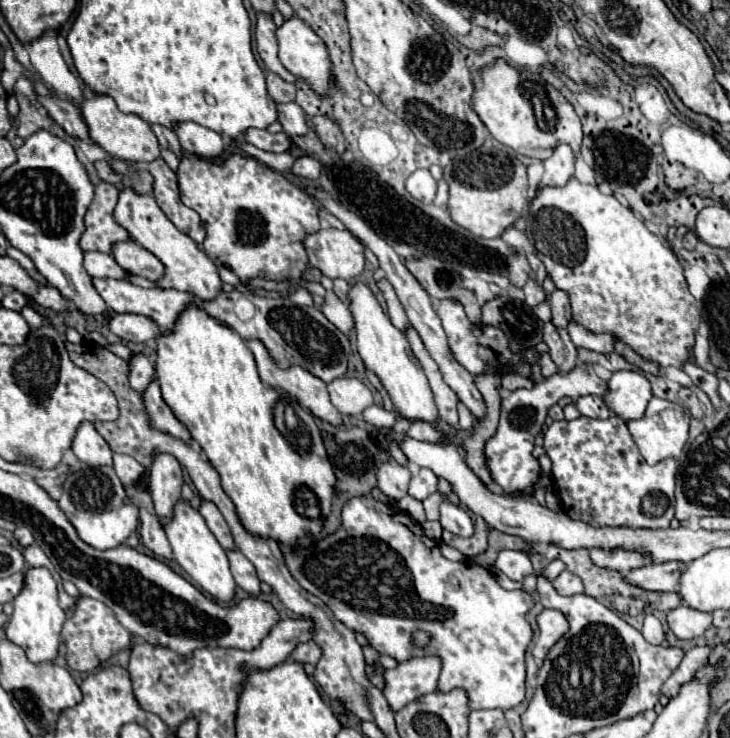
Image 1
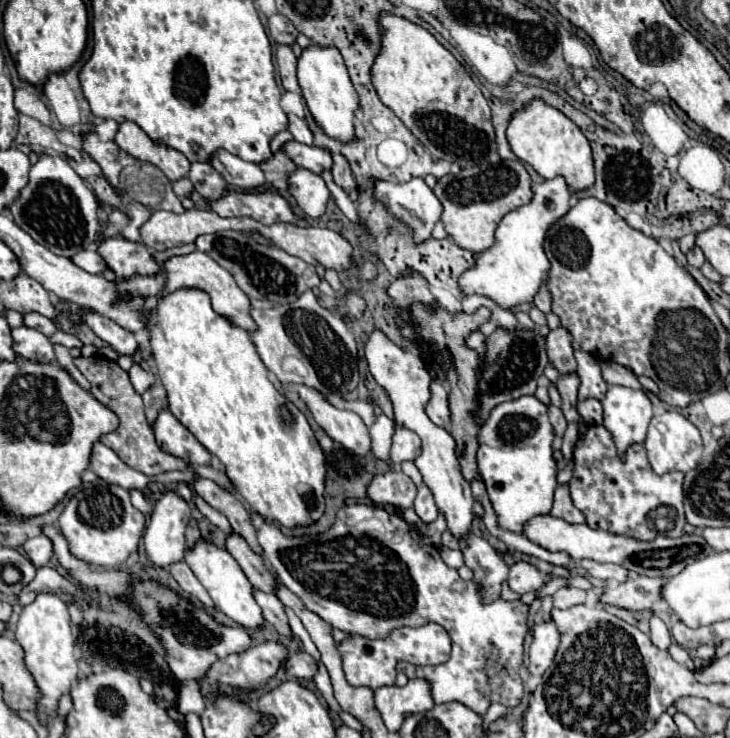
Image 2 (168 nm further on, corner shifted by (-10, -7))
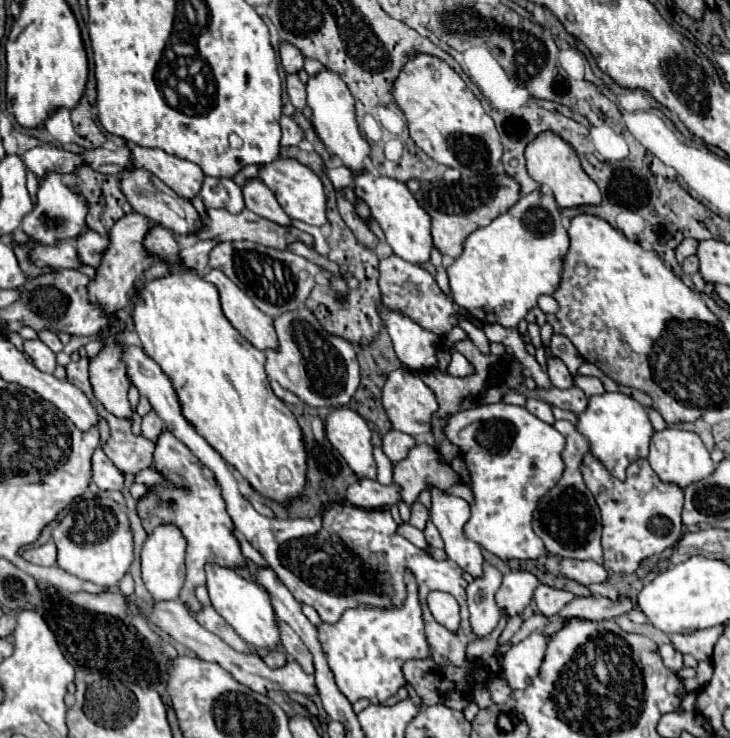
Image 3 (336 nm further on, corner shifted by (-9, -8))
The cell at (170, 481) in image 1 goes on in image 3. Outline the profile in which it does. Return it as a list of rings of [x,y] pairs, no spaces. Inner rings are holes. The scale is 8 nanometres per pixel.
[[[160,523],[146,537],[146,541],[142,545],[142,579],[144,579],[146,589],[154,597],[154,601],[178,599],[178,593],[186,579],[184,551],[186,551],[186,539],[174,523]]]

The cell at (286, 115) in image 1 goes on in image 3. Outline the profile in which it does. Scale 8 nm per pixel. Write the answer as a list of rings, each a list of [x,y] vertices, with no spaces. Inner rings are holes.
[[[282,115],[280,127],[282,127],[282,141],[280,141],[280,143],[282,143],[284,147],[288,147],[288,145],[298,145],[300,139],[304,137],[302,129],[300,129],[300,127],[294,123],[294,119],[288,117],[288,115]]]

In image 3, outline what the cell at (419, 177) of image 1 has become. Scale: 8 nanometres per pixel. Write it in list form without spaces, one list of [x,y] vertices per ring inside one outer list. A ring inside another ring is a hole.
[[[344,165],[324,167],[324,173],[328,175],[334,187],[352,189],[358,195],[358,199],[362,199],[370,207],[370,213],[380,223],[388,245],[394,249],[394,253],[400,259],[408,263],[426,263],[430,259],[432,219],[424,211],[424,207],[418,203],[418,199],[414,197],[414,193],[408,189],[406,183],[390,179],[390,177],[382,177],[382,175],[372,175],[370,171],[356,173]]]

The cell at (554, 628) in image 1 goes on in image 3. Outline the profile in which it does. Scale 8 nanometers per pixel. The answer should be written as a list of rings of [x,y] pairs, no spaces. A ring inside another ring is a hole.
[[[534,631],[532,635],[528,635],[524,641],[516,643],[506,655],[504,655],[504,665],[502,665],[502,673],[508,679],[508,685],[514,691],[522,691],[526,689],[532,679],[538,675],[540,663],[544,659],[544,651],[546,651],[546,637],[540,631]]]

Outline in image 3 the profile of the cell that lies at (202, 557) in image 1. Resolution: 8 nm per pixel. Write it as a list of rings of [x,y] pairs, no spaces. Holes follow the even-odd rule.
[[[216,563],[206,565],[206,587],[210,601],[214,609],[232,625],[232,629],[252,647],[266,647],[274,649],[280,639],[278,639],[278,629],[276,629],[276,615],[270,605],[270,599],[262,587],[258,587],[254,581],[244,579],[238,571],[220,567]]]

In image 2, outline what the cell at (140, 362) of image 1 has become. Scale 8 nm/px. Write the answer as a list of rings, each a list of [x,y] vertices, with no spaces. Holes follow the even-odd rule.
[[[161,384],[151,386],[151,388],[143,394],[143,402],[145,402],[147,422],[153,424],[155,418],[157,418],[157,414],[167,408],[167,394],[165,394],[165,388],[163,388]]]

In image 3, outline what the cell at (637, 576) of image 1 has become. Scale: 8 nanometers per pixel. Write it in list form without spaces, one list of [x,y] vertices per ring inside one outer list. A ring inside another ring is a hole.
[[[596,595],[576,597],[572,603],[568,603],[560,611],[560,615],[544,629],[544,633],[552,635],[570,617],[584,617],[584,619],[600,621],[600,619],[612,619],[612,617],[618,617],[622,613],[628,613],[632,607],[634,607],[634,603],[630,601],[628,595],[618,595],[616,601],[612,601],[608,597],[596,597]]]

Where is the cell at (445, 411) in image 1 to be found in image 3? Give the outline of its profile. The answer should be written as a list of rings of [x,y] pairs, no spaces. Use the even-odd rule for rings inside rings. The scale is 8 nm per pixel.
[[[400,367],[388,375],[388,381],[382,391],[382,405],[388,413],[392,429],[406,431],[412,437],[420,433],[428,433],[432,429],[432,415],[438,411],[438,401],[436,401],[434,391],[430,391],[430,387],[422,383],[416,371],[410,371],[406,367]]]

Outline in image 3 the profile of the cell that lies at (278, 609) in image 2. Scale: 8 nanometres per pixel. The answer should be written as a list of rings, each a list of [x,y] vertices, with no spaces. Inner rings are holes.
[[[278,621],[276,623],[278,631],[280,631],[280,641],[282,641],[282,647],[284,651],[300,663],[300,667],[306,671],[306,673],[314,673],[314,663],[312,663],[312,655],[310,651],[306,649],[306,645],[298,639],[298,635],[294,633],[292,627],[286,627],[286,623]]]

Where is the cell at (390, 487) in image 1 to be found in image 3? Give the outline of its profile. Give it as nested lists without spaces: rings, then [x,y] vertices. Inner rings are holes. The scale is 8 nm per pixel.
[[[360,479],[346,491],[346,501],[362,509],[382,509],[400,503],[400,485],[382,485],[372,479]]]

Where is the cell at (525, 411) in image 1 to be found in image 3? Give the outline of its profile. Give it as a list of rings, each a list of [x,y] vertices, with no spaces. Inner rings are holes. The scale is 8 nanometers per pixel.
[[[492,403],[454,413],[446,425],[446,435],[460,445],[464,461],[472,473],[474,505],[470,507],[472,517],[466,523],[466,535],[500,559],[538,559],[544,555],[546,547],[542,539],[532,531],[532,515],[538,507],[538,501],[562,477],[564,463],[560,453],[564,449],[564,437],[552,425],[534,417],[526,407],[508,403]]]

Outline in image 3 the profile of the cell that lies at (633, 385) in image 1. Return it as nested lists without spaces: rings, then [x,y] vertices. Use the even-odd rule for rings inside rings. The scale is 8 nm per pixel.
[[[604,393],[590,397],[588,409],[578,417],[578,431],[588,437],[592,455],[596,455],[614,477],[626,479],[626,467],[638,457],[646,459],[654,427],[650,425],[646,409],[636,399],[624,393]]]

